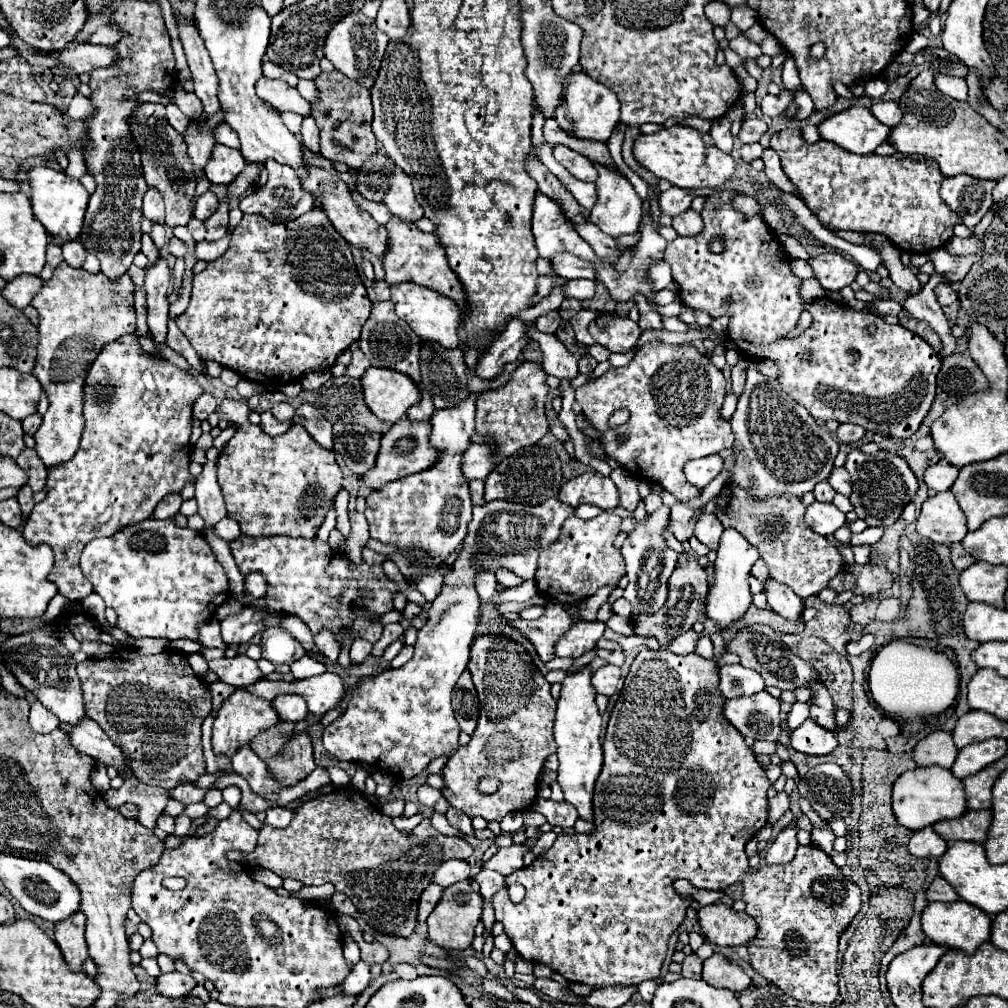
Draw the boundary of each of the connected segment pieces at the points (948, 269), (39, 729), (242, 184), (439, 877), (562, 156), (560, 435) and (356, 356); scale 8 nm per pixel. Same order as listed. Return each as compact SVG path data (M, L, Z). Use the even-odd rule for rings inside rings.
M937 248L931 252L931 262L935 266L935 272L941 274L943 278L947 278L947 282L961 282L969 268L981 260L983 256L983 248L979 248L979 252L975 254L967 254L967 256L953 256L949 254L945 248Z
M33 700L33 702L31 702L29 724L31 724L33 732L37 732L37 734L49 734L49 732L53 732L53 730L59 726L59 720L57 720L57 716L55 716L51 710L47 710L39 700Z
M247 162L247 166L243 168L243 172L227 186L227 188L229 188L229 198L245 194L251 186L257 184L257 180L259 180L259 166Z
M447 860L445 864L441 864L435 872L433 872L433 882L447 888L455 882L467 880L469 878L469 864L465 860Z
M561 144L553 146L553 156L555 156L555 160L559 164L563 164L579 180L595 182L597 176L599 176L597 170L595 170L595 166L585 156L581 156L579 152L575 152L575 150L567 148L567 146L561 146Z
M555 418L555 420L549 420L549 430L551 430L551 434L559 440L559 442L567 442L569 440L569 434L567 434L567 428Z
M353 344L349 350L351 350L353 360L351 360L351 364L347 366L345 376L351 376L351 378L361 378L361 374L363 374L363 372L365 372L371 364L369 364L369 360L365 358L365 354L361 352L361 348L359 348L357 344Z

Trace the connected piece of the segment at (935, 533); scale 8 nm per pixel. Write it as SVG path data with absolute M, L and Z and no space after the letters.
M951 490L929 496L917 518L917 532L933 542L955 544L967 534L965 514Z

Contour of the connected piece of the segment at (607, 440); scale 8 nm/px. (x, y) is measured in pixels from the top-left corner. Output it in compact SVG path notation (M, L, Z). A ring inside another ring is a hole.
M657 340L643 344L627 366L609 368L603 376L583 384L577 390L577 402L585 418L601 432L601 442L605 452L611 458L615 458L625 470L629 470L633 476L645 478L663 486L667 492L671 492L677 498L677 502L687 502L699 496L697 488L693 488L685 480L685 474L681 472L681 464L693 458L719 454L733 446L731 424L721 418L723 398L725 398L723 372L715 368L705 354L699 354L695 346L691 344L671 346ZM619 408L627 408L631 412L631 418L623 426L611 430L609 416Z

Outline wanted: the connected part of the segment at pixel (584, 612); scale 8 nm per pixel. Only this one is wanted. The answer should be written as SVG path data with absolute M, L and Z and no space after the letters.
M603 586L601 590L595 592L593 598L587 598L579 608L577 608L577 614L581 620L587 620L587 622L593 622L597 620L597 610L607 602L609 598L609 592L613 590L613 586Z

